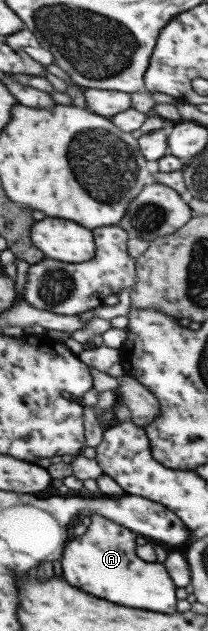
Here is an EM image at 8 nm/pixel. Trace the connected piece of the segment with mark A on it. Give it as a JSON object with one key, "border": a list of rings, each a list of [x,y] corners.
{"border":[[[92,513],[90,515],[90,524],[86,527],[86,531],[80,536],[76,536],[68,540],[61,553],[61,576],[66,580],[68,585],[90,593],[98,599],[106,599],[110,603],[116,605],[124,605],[124,607],[134,607],[134,609],[146,609],[146,611],[156,611],[156,613],[166,613],[172,615],[176,611],[176,599],[174,599],[174,585],[170,581],[170,577],[166,575],[164,567],[160,563],[146,563],[140,559],[135,552],[134,543],[137,534],[113,521],[108,521]]]}

